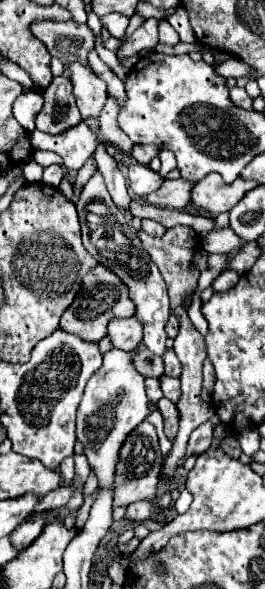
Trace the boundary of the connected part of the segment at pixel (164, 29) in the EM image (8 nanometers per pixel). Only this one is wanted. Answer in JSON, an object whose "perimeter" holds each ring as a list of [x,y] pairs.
{"perimeter":[[[161,20],[161,24],[159,24],[159,42],[167,44],[167,46],[179,44],[179,36],[177,36],[177,32],[171,28],[171,24],[167,20]]]}

